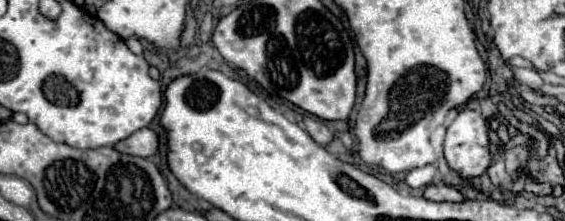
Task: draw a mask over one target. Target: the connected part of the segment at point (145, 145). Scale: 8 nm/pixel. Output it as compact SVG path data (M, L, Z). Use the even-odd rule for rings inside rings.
M142 128L142 130L138 130L136 134L128 136L126 140L116 142L114 148L120 150L122 154L130 154L130 156L142 156L142 158L146 158L146 156L156 154L156 150L158 150L158 136L156 136L152 130Z

